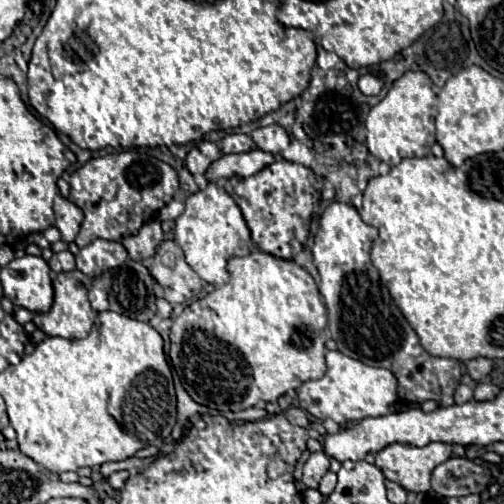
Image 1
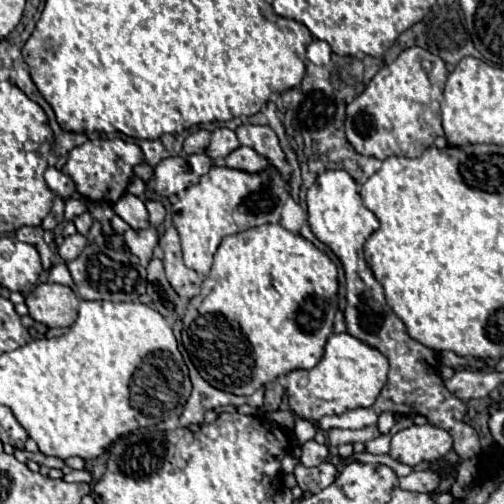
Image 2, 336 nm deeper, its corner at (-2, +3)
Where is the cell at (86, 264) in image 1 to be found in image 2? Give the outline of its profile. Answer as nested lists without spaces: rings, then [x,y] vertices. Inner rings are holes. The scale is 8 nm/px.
[[[150,227],[150,229],[128,229],[124,233],[124,239],[126,239],[126,247],[140,257],[140,263],[146,265],[150,259],[152,259],[152,249],[158,245],[158,239],[160,239],[160,233],[158,229]]]

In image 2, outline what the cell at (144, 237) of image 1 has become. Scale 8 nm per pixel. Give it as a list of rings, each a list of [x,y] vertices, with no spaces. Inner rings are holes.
[[[130,193],[124,195],[114,203],[114,213],[122,217],[132,229],[148,229],[150,221],[148,221],[148,211],[144,201],[140,201],[136,195]]]

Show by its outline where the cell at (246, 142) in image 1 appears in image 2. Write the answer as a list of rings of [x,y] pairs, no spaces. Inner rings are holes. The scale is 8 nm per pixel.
[[[222,127],[222,129],[216,129],[212,133],[212,141],[210,141],[208,149],[206,149],[206,155],[210,157],[210,161],[218,163],[218,161],[222,161],[228,153],[232,153],[238,147],[240,147],[240,143],[236,139],[236,133],[226,129],[226,127]]]

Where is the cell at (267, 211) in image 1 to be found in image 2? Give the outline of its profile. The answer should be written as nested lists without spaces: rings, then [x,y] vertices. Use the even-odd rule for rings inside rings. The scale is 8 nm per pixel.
[[[250,147],[234,149],[224,159],[224,163],[226,163],[226,167],[242,169],[242,171],[248,171],[248,173],[258,173],[258,171],[270,167],[270,163],[264,157],[258,157],[258,153],[254,153],[254,149],[250,149]]]

